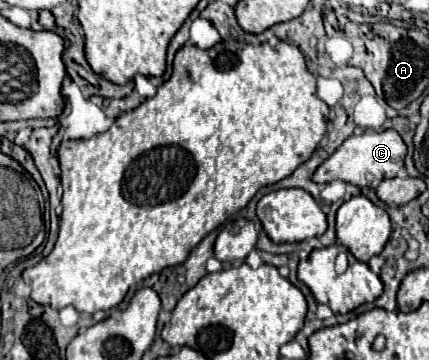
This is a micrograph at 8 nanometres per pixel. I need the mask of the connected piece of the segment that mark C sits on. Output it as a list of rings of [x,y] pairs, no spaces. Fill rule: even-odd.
[[[365,130],[363,134],[353,134],[349,136],[313,174],[313,180],[317,184],[327,184],[333,180],[343,180],[343,182],[351,182],[359,188],[363,186],[371,186],[373,182],[381,182],[383,178],[395,178],[397,172],[403,168],[403,160],[405,160],[405,144],[401,140],[401,136],[395,130],[381,130],[381,132],[373,132],[373,130]]]

